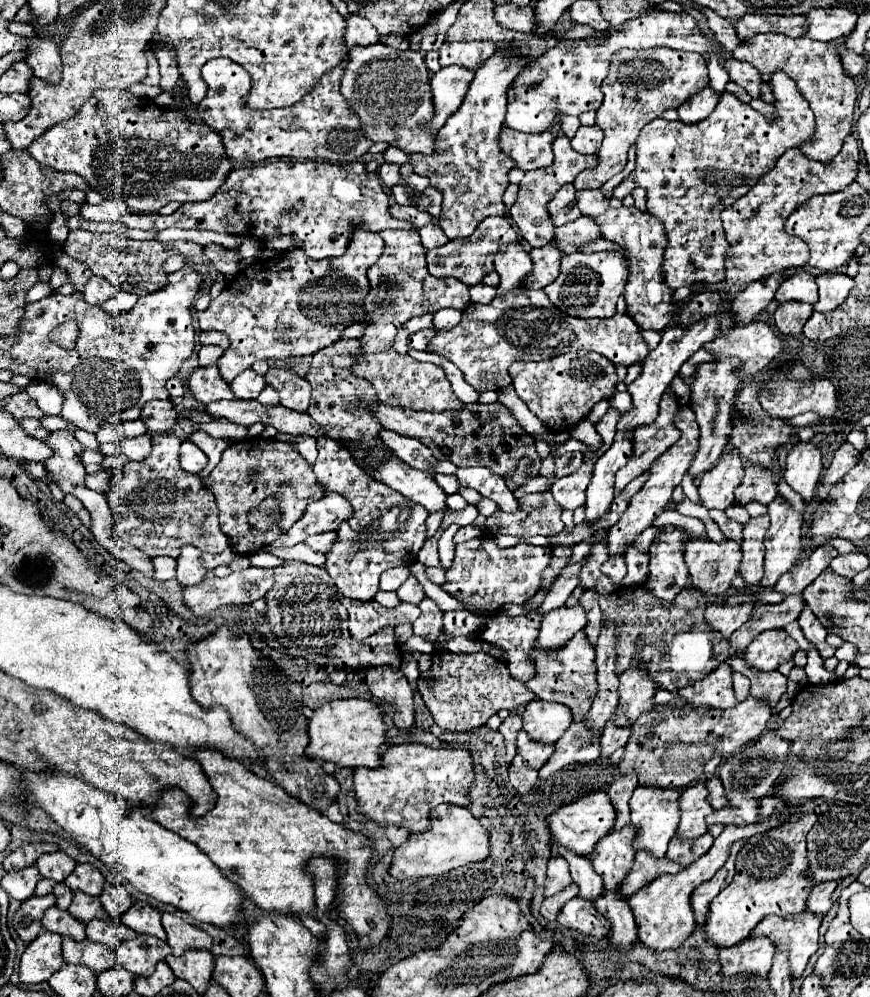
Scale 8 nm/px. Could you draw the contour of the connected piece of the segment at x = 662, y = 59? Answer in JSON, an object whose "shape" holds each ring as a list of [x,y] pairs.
{"shape":[[[668,47],[654,49],[622,49],[610,59],[608,77],[602,81],[604,101],[596,111],[596,125],[604,131],[604,141],[598,151],[600,163],[594,171],[582,171],[574,179],[576,189],[598,189],[610,177],[620,173],[628,161],[628,149],[634,145],[638,131],[660,117],[666,109],[678,109],[694,93],[706,89],[708,61],[698,53],[676,51]]]}

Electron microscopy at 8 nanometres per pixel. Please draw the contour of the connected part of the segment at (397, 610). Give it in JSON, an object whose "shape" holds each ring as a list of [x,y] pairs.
{"shape":[[[344,599],[344,607],[348,609],[348,623],[350,623],[350,635],[356,641],[362,641],[382,629],[384,625],[396,627],[398,623],[414,623],[420,615],[418,605],[412,603],[400,603],[394,609],[382,607],[376,601],[354,601],[354,599]]]}

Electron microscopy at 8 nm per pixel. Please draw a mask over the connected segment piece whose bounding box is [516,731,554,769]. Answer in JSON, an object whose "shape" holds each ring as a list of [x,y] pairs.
{"shape":[[[518,731],[518,739],[516,739],[516,747],[518,747],[518,755],[524,759],[526,767],[532,769],[540,769],[552,755],[554,745],[544,745],[544,743],[534,743],[526,731]]]}

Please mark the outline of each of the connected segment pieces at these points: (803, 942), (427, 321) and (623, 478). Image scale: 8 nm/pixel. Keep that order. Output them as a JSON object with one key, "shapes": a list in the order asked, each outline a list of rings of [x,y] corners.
{"shapes":[[[[798,913],[798,915],[788,915],[788,917],[776,917],[772,915],[770,919],[762,919],[758,927],[750,933],[750,937],[760,937],[766,935],[776,951],[788,953],[790,961],[790,975],[792,979],[798,979],[810,959],[812,953],[818,949],[818,929],[820,929],[820,915],[810,915],[810,913]]],[[[424,313],[424,315],[418,315],[418,317],[412,317],[406,321],[404,325],[410,333],[412,331],[420,331],[420,329],[434,329],[434,323],[432,323],[432,313]]],[[[670,389],[662,395],[656,421],[640,425],[632,431],[632,457],[616,473],[616,493],[620,493],[632,479],[648,471],[650,465],[680,439],[680,429],[674,425],[676,413],[678,401]]]]}

